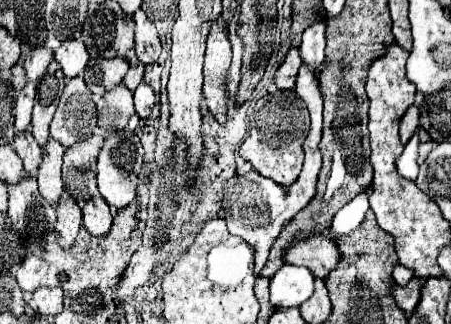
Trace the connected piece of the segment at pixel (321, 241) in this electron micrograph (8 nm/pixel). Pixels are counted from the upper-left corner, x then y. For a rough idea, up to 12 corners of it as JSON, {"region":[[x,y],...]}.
{"region":[[324,235],[296,239],[284,259],[314,277],[336,269],[340,253]]}

